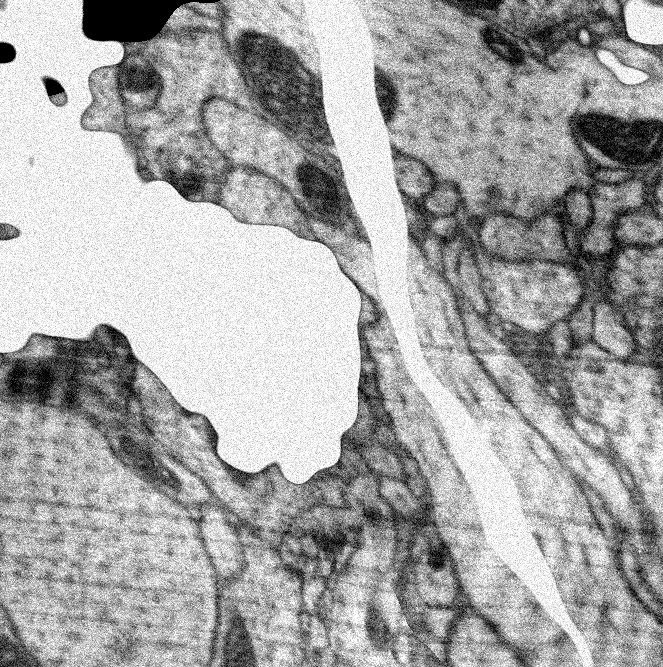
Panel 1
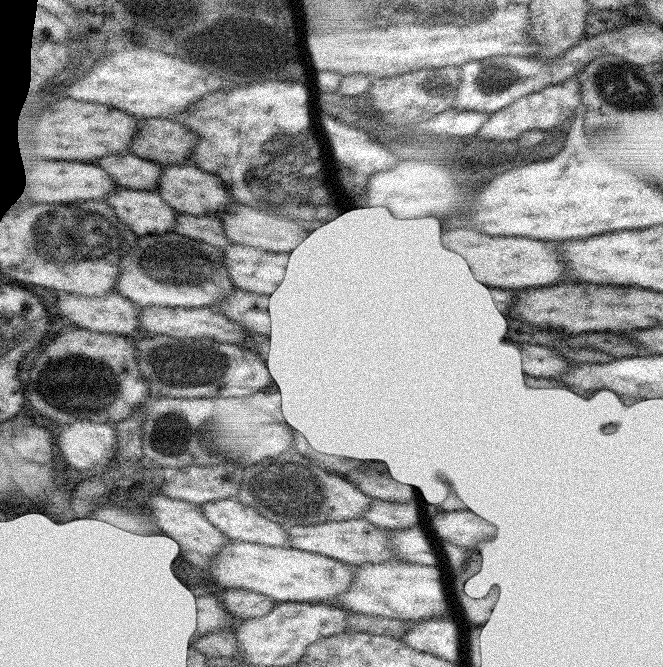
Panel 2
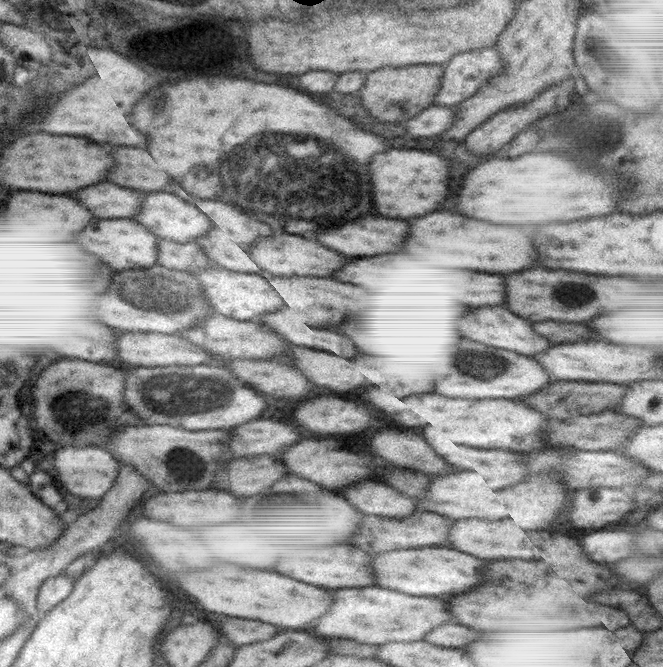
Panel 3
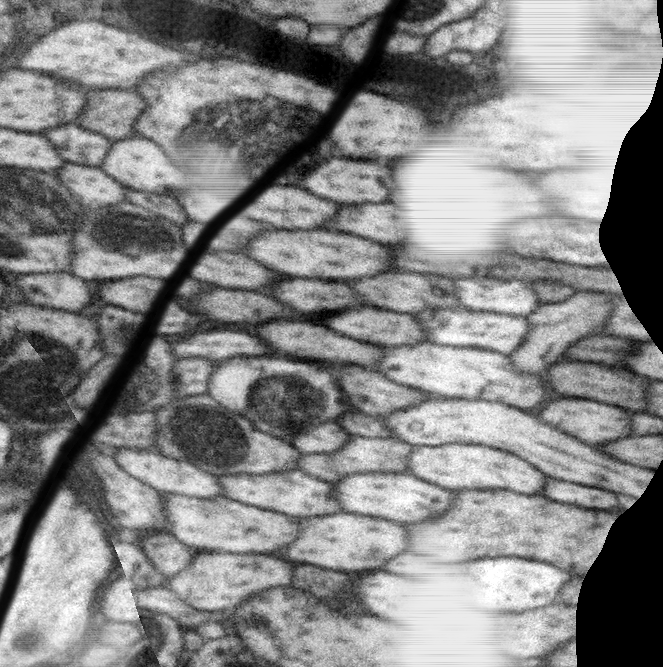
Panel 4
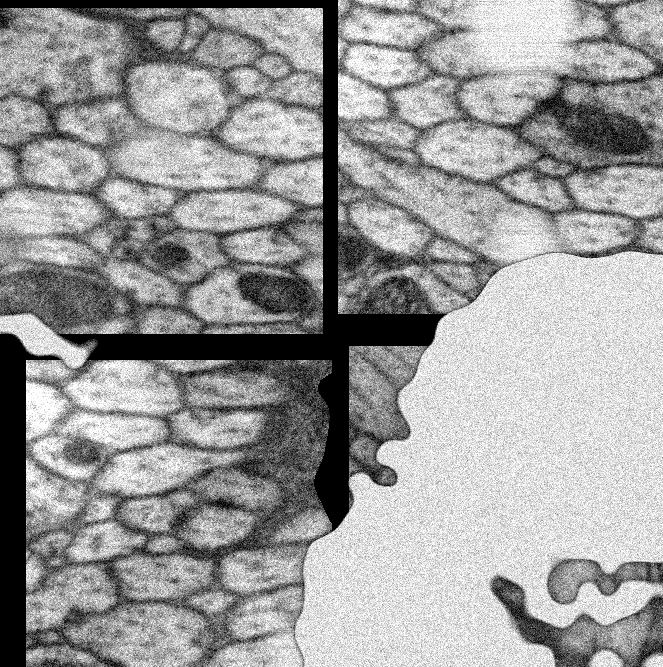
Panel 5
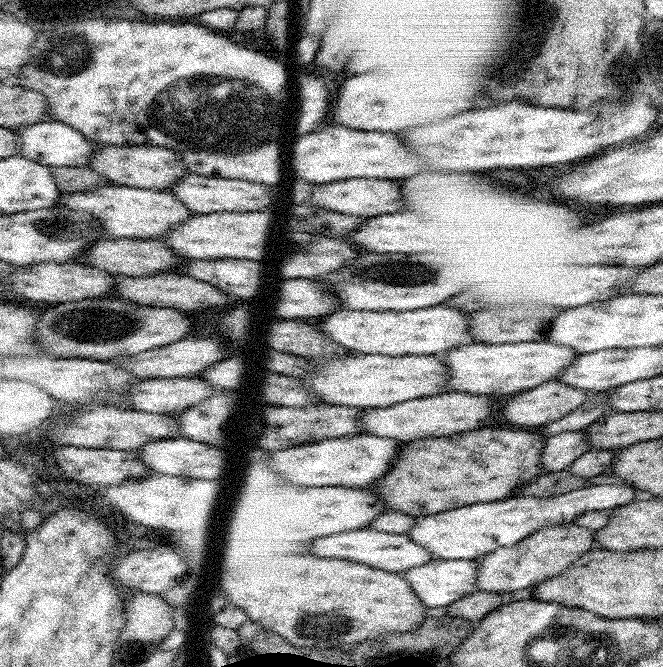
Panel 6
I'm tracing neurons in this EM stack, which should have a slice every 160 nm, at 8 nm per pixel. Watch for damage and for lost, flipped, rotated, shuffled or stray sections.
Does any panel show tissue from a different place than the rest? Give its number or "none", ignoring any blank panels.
1

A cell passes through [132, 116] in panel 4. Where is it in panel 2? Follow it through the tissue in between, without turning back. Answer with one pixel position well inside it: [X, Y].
[166, 142]

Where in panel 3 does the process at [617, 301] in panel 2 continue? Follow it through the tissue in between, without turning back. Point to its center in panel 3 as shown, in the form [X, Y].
[538, 295]

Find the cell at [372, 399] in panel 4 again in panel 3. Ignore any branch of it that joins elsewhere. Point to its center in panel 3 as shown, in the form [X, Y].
[406, 449]

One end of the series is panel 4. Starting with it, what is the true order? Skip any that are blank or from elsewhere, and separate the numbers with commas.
4, 2, 3, 6, 5

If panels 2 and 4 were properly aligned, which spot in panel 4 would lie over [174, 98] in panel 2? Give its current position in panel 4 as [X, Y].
[93, 65]

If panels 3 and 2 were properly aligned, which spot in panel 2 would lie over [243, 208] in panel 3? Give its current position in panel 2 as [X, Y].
[266, 203]

